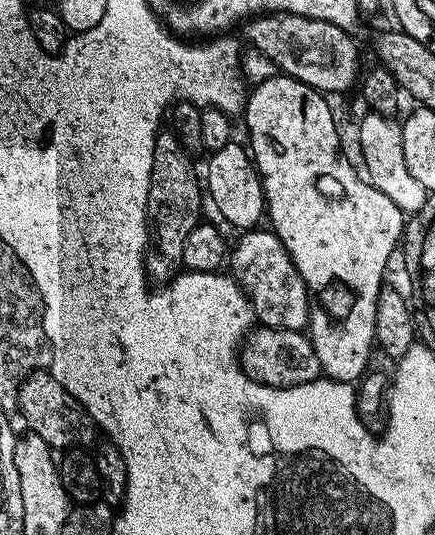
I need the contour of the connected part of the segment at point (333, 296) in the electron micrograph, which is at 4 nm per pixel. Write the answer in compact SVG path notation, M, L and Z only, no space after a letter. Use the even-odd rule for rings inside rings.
M279 72L274 78L265 80L264 83L256 85L247 95L247 104L245 107L245 119L247 118L247 134L251 137L249 141L249 153L255 160L255 166L259 169L259 178L263 181L263 195L267 201L265 211L266 221L270 229L274 230L276 236L285 244L297 272L301 272L301 280L305 280L307 285L307 297L311 300L309 316L307 317L307 330L313 348L317 352L319 369L326 377L333 379L335 382L358 383L359 379L367 373L367 361L375 346L375 317L377 316L377 296L379 289L385 284L383 273L387 270L387 261L391 258L391 253L396 253L403 237L403 227L405 225L405 215L385 192L381 192L376 186L371 185L366 177L358 169L351 167L351 162L341 153L339 143L337 118L331 111L331 106L320 91L314 90L309 84L301 80L289 77L288 74Z

